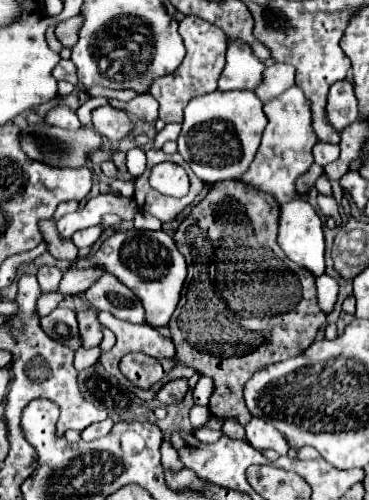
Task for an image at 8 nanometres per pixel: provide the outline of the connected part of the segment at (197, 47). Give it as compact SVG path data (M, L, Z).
M185 16L179 22L179 34L185 42L187 56L183 64L173 72L163 78L158 78L151 84L149 92L159 102L159 119L168 123L182 123L183 108L189 104L191 98L211 94L217 90L217 80L219 72L223 72L225 64L225 50L227 50L227 36L221 32L221 28L195 18L195 16Z

